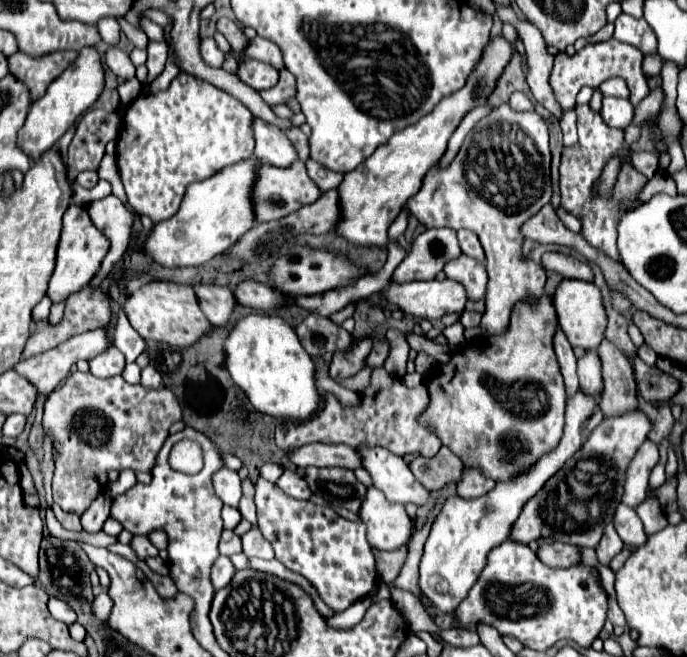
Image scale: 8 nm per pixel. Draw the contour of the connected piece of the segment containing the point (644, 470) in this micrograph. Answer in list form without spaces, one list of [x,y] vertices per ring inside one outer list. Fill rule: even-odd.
[[[645,440],[633,460],[627,466],[625,472],[625,492],[623,492],[623,504],[637,508],[645,498],[647,498],[647,482],[653,466],[659,460],[657,446],[651,440]]]

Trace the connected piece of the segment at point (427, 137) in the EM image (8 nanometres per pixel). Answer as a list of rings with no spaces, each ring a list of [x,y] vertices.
[[[493,36],[483,48],[479,64],[473,68],[467,78],[467,84],[461,90],[453,92],[451,96],[445,96],[425,118],[421,118],[421,122],[415,122],[413,126],[407,126],[405,130],[393,134],[393,138],[385,146],[379,146],[373,156],[369,156],[361,166],[357,166],[357,170],[345,174],[345,180],[339,186],[341,222],[337,224],[337,232],[343,238],[359,246],[387,244],[389,226],[393,224],[401,208],[407,204],[407,200],[417,194],[425,174],[445,154],[447,142],[463,120],[463,116],[473,108],[487,104],[513,52],[515,46],[507,38]]]

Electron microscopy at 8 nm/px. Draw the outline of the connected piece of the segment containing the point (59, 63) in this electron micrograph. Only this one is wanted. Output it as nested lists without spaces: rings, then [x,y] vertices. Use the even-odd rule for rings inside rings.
[[[17,52],[9,56],[9,72],[17,74],[31,92],[31,100],[35,102],[45,94],[47,86],[69,66],[69,62],[77,56],[77,52],[53,52],[39,58],[33,58],[25,52]]]

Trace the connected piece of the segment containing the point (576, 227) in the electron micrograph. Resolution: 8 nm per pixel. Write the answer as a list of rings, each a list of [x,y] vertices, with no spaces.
[[[559,208],[559,218],[565,222],[565,226],[569,228],[569,230],[573,230],[573,232],[579,232],[581,230],[581,220],[577,218],[577,216],[573,216],[573,214],[569,214],[569,212],[565,212],[563,208]]]

